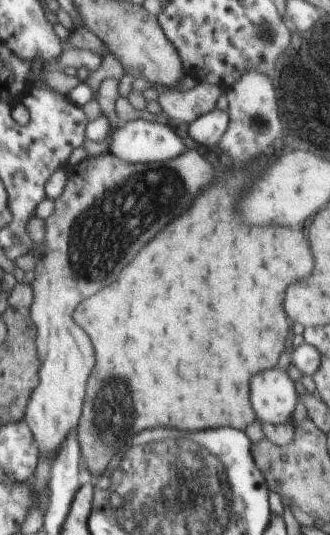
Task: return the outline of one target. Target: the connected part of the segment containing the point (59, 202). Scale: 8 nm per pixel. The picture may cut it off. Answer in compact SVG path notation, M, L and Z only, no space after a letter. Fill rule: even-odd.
M194 149L167 163L148 162L133 164L108 152L101 156L88 156L80 163L67 166L68 183L64 193L55 199L53 212L44 220L45 239L33 273L34 303L31 316L37 326L37 346L41 355L41 384L31 395L26 421L32 428L42 454L56 454L68 434L80 423L85 407L88 377L96 365L96 353L92 339L74 319L75 311L84 299L96 295L104 287L112 285L122 269L134 261L142 247L152 241L164 225L190 209L196 195L212 183L212 163Z

